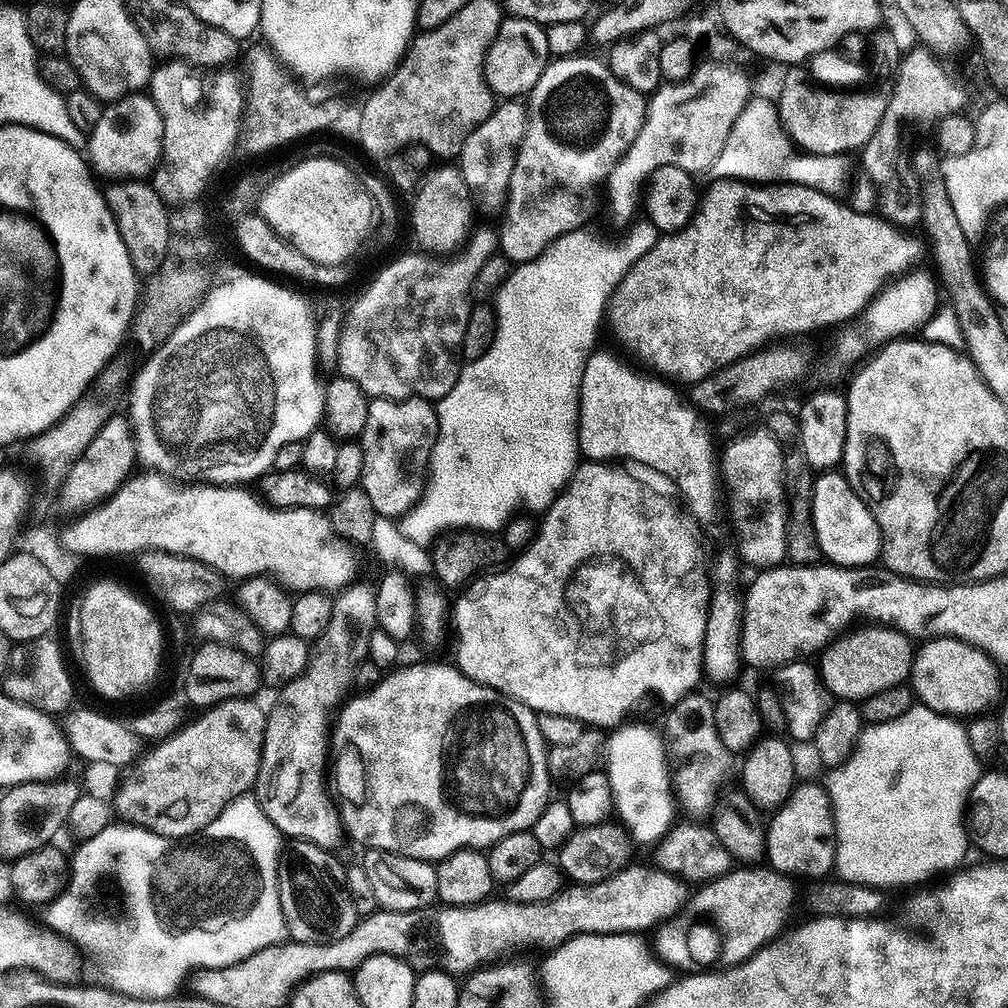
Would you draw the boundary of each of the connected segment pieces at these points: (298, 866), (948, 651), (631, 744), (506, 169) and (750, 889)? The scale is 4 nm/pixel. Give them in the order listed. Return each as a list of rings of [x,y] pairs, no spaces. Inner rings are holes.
[[[292,840],[289,845],[280,865],[280,901],[288,936],[297,944],[333,944],[335,940],[346,938],[346,934],[354,930],[358,917],[352,895],[348,893],[348,884],[344,881],[345,865],[340,865],[335,851],[309,840]]]
[[[939,636],[936,640],[925,640],[915,649],[912,657],[912,674],[910,687],[915,699],[925,704],[930,710],[953,718],[975,718],[989,710],[995,709],[1001,703],[1000,672],[995,660],[987,656],[980,648],[974,647],[953,636]]]
[[[640,722],[625,723],[606,740],[606,771],[612,787],[612,803],[619,823],[633,837],[659,838],[666,835],[678,816],[670,761],[666,755],[666,740],[657,729],[656,733],[654,729],[636,723]]]
[[[500,102],[493,107],[490,118],[482,122],[466,138],[458,157],[458,167],[468,187],[468,194],[477,209],[492,216],[503,213],[508,203],[510,174],[514,170],[516,151],[524,137],[524,127],[528,121],[525,105],[520,102]]]
[[[736,866],[717,880],[699,885],[679,915],[655,929],[656,956],[672,970],[741,964],[785,931],[792,912],[792,884],[771,866]]]

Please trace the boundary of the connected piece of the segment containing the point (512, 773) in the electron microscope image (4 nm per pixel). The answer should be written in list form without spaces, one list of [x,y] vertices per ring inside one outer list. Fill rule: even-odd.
[[[412,664],[409,668],[403,666],[397,667],[395,670],[389,671],[378,682],[378,686],[361,691],[360,696],[353,695],[351,699],[343,705],[339,711],[331,738],[330,738],[330,756],[334,761],[334,792],[338,797],[338,807],[343,826],[349,837],[353,836],[358,843],[364,844],[365,849],[381,848],[387,852],[397,852],[403,856],[410,858],[418,858],[419,860],[427,860],[429,862],[439,862],[444,860],[450,854],[454,854],[463,848],[478,848],[487,850],[492,847],[494,842],[498,842],[498,838],[506,838],[506,834],[514,834],[515,832],[527,832],[534,826],[534,822],[538,822],[538,814],[542,814],[542,810],[547,806],[550,793],[548,791],[554,787],[554,781],[551,774],[548,772],[548,750],[549,745],[545,744],[542,738],[542,730],[538,730],[538,722],[536,721],[537,713],[531,708],[525,706],[522,702],[518,702],[512,696],[502,694],[498,690],[494,690],[491,686],[482,686],[478,682],[471,680],[465,672],[461,672],[459,668],[448,664]]]

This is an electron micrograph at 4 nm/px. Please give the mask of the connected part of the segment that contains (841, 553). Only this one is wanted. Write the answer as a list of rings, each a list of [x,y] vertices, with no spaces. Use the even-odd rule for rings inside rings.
[[[824,470],[816,476],[812,487],[812,517],[820,555],[827,563],[840,568],[866,568],[881,559],[878,522],[874,522],[874,514],[858,498],[843,471]]]

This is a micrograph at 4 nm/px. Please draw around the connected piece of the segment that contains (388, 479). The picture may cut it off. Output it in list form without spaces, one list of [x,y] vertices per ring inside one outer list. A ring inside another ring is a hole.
[[[369,399],[365,428],[358,437],[362,450],[359,487],[370,498],[377,517],[405,515],[420,500],[426,483],[428,459],[438,434],[436,409],[426,400]]]

